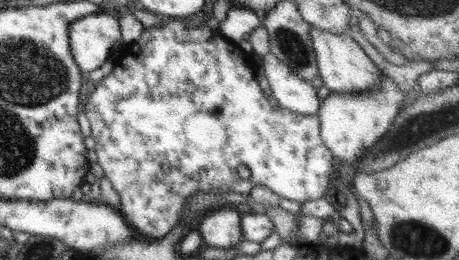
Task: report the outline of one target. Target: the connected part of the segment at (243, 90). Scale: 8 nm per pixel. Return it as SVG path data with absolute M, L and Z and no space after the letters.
M164 17L163 25L144 28L138 41L125 44L121 49L120 60L114 70L100 82L95 84L94 92L90 94L86 104L86 117L90 121L91 137L95 141L97 163L102 168L105 178L112 183L114 191L120 195L121 214L126 222L142 237L161 239L170 230L176 228L184 218L184 208L190 204L196 194L212 194L224 196L230 192L247 195L256 186L266 186L283 199L306 202L322 198L333 188L334 155L320 137L320 124L316 115L296 114L284 108L274 108L270 105L268 96L263 93L257 81L257 66L255 57L244 45L228 40L219 30L212 30L207 22L200 18L199 26L187 26L190 17Z

